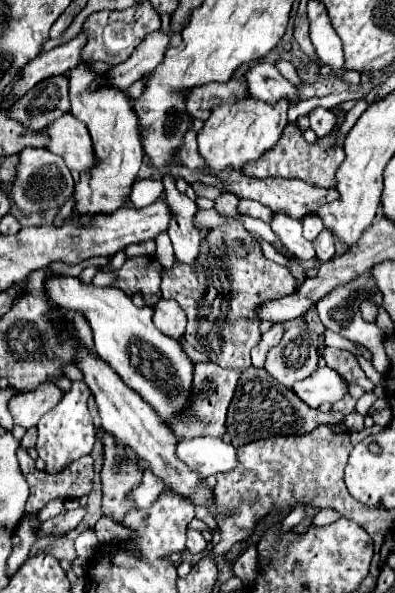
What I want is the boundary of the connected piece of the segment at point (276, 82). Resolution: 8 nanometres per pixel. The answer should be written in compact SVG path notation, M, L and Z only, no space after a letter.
M259 61L255 63L249 73L245 75L247 83L249 83L249 93L255 99L261 99L265 103L277 103L281 99L285 99L289 105L297 105L299 103L299 91L295 85L291 85L275 65L267 63L267 61Z

